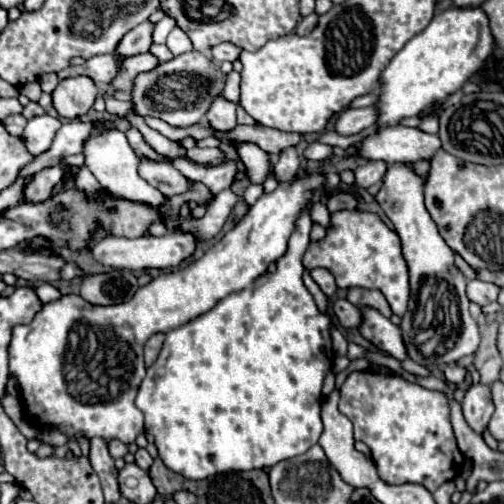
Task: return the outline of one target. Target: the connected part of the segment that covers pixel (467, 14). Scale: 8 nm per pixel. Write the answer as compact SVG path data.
M481 5L479 7L449 7L443 13L435 15L433 21L427 25L427 29L423 29L417 37L413 37L405 45L405 49L401 49L401 53L397 53L397 57L393 57L393 61L381 73L383 87L379 91L379 101L377 101L381 127L397 125L399 119L415 117L423 109L433 105L435 101L445 101L451 93L459 91L473 73L477 73L483 67L485 59L493 53L495 47L497 43L493 41L493 35L489 29L489 17L481 9Z

